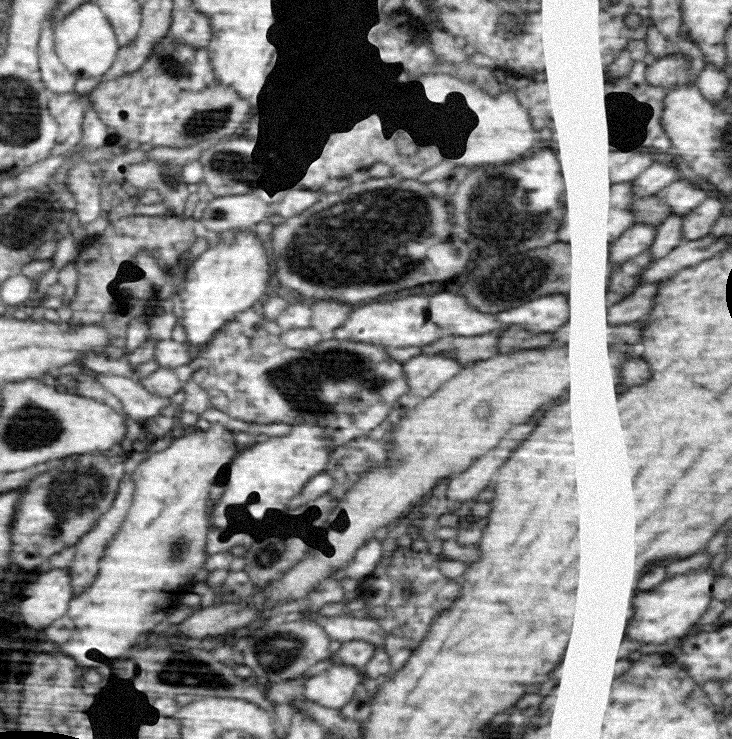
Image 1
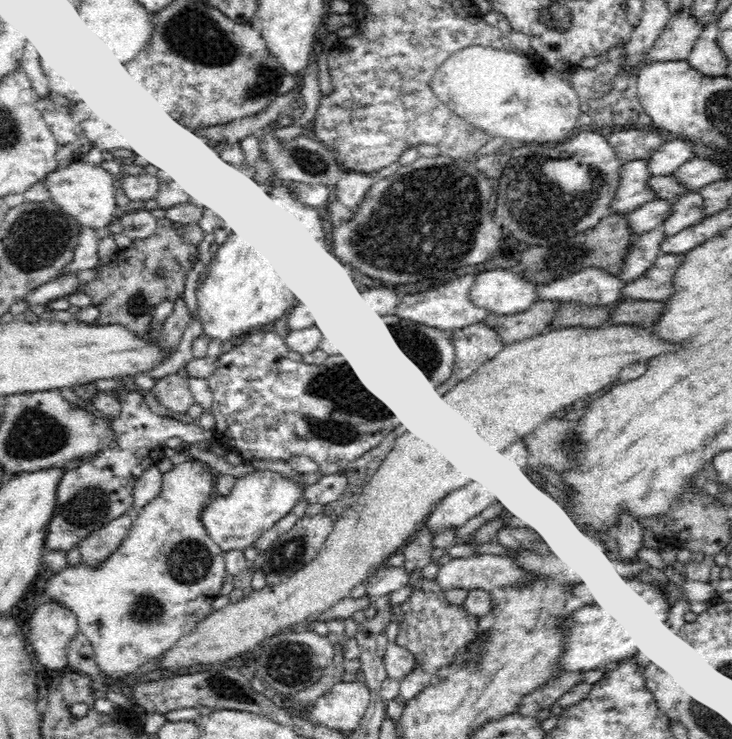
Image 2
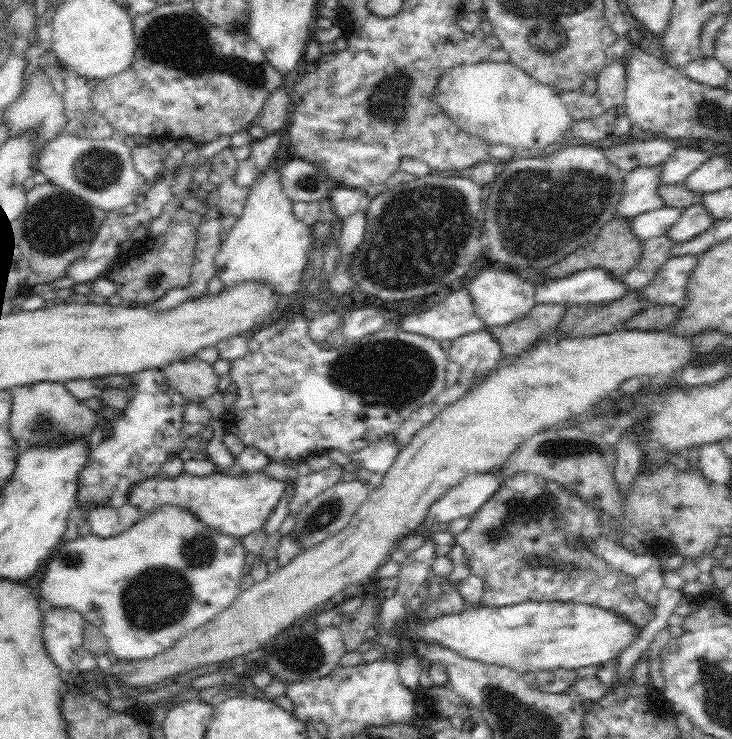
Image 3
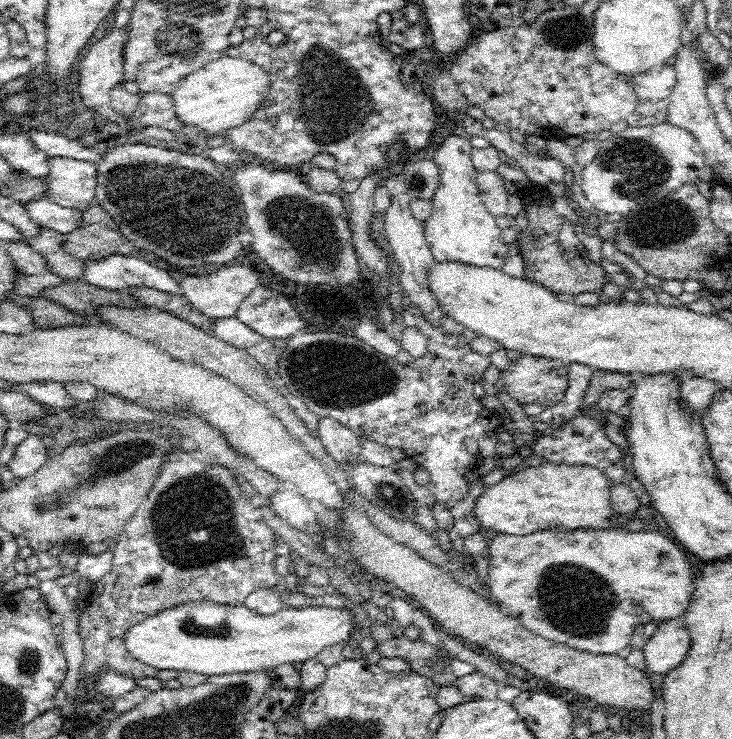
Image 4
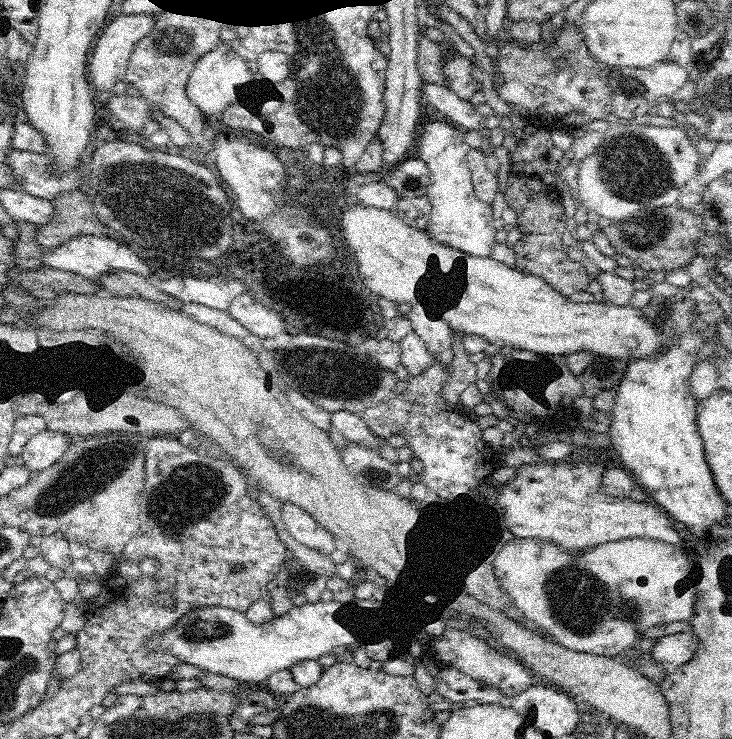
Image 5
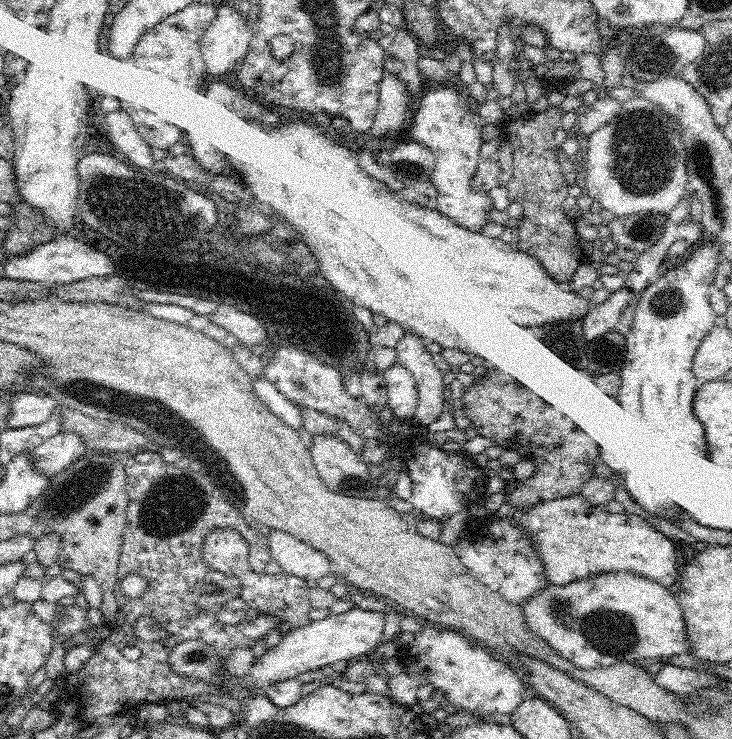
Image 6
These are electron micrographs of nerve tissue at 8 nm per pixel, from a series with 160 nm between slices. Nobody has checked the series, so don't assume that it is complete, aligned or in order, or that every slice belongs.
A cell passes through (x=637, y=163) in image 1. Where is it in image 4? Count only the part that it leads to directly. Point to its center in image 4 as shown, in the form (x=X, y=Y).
(x=49, y=144)

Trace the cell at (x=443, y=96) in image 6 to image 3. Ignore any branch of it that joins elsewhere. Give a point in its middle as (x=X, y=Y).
(x=268, y=245)

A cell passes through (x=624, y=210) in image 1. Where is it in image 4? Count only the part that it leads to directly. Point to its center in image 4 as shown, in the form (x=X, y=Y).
(x=70, y=183)

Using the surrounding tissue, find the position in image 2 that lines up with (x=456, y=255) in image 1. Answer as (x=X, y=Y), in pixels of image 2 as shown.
(x=490, y=238)

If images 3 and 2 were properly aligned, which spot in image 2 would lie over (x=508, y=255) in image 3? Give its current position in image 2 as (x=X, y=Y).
(x=524, y=238)

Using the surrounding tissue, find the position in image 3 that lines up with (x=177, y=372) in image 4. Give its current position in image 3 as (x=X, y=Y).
(x=554, y=372)

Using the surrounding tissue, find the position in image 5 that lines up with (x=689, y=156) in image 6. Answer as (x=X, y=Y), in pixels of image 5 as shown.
(x=676, y=175)

